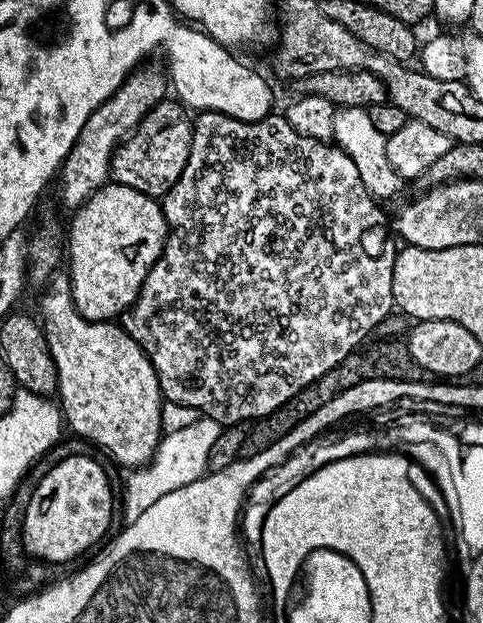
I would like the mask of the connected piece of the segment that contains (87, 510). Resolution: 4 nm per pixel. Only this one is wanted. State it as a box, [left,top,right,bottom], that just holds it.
[22,457,116,563]

